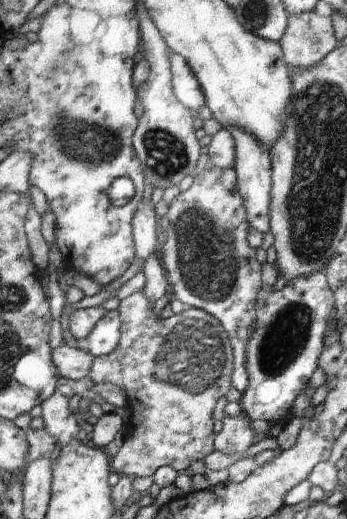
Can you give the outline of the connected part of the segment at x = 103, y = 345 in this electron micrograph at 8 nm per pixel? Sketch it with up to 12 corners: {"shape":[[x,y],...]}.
{"shape":[[115,302],[86,341],[95,357],[111,355],[121,341]]}

